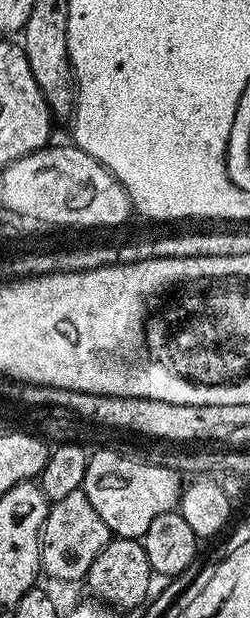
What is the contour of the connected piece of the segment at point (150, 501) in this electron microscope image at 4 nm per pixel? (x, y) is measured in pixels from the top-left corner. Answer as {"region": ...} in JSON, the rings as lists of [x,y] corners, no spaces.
{"region":[[[98,451],[89,456],[81,490],[86,492],[88,501],[92,501],[96,513],[100,513],[100,521],[108,525],[110,532],[124,539],[141,540],[148,525],[152,525],[160,513],[177,508],[184,486],[183,480],[178,479],[181,479],[179,472],[161,462],[141,463],[118,451]]]}

